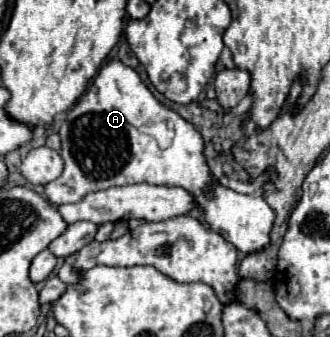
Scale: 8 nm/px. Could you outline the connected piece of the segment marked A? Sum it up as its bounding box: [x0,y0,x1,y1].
[45,60,275,254]

